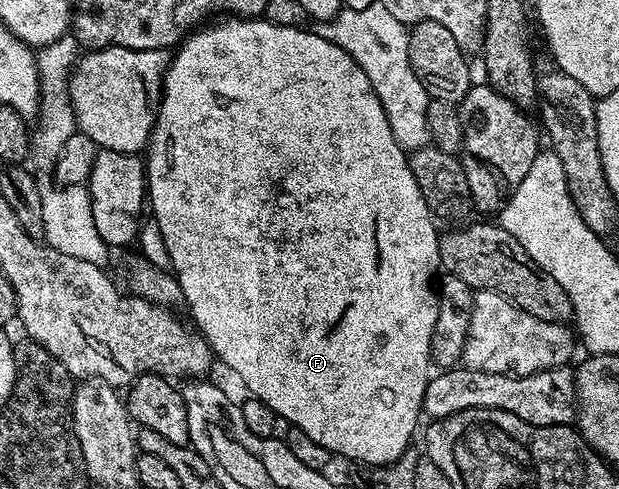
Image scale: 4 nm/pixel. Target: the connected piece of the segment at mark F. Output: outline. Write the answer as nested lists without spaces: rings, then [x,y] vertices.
[[[228,16],[228,17],[225,17],[225,18],[224,18],[224,19],[223,19],[223,20],[224,20],[224,21],[225,21],[225,22],[216,22],[216,23],[214,23],[214,24],[213,24],[213,26],[208,26],[208,25],[209,25],[209,24],[204,24],[204,25],[201,25],[201,26],[200,26],[200,27],[199,27],[199,29],[197,29],[197,30],[196,30],[196,31],[195,31],[195,32],[192,32],[192,33],[189,33],[189,34],[188,34],[188,35],[187,35],[187,37],[185,37],[185,39],[184,39],[184,41],[183,41],[183,42],[181,42],[181,43],[179,43],[179,46],[178,46],[178,49],[177,49],[177,50],[176,50],[176,51],[175,51],[175,53],[176,53],[176,52],[177,52],[177,54],[175,54],[175,53],[173,53],[173,54],[172,54],[172,55],[171,55],[171,58],[170,58],[170,61],[169,61],[169,64],[168,64],[168,70],[167,70],[167,71],[166,71],[166,72],[165,72],[165,73],[164,73],[164,84],[163,84],[163,87],[162,87],[162,89],[161,89],[161,91],[160,91],[160,104],[159,104],[159,106],[157,106],[157,107],[156,107],[156,123],[155,123],[155,124],[154,124],[154,126],[153,126],[153,128],[152,128],[152,135],[150,135],[150,136],[149,136],[149,137],[148,137],[148,144],[147,144],[147,147],[146,147],[146,198],[147,198],[147,201],[148,201],[148,202],[149,202],[149,203],[150,203],[150,210],[151,210],[151,206],[152,206],[152,218],[153,218],[153,220],[154,220],[154,221],[156,221],[156,230],[157,230],[157,232],[158,232],[158,233],[160,233],[160,242],[161,242],[161,244],[162,244],[162,245],[164,245],[164,250],[165,250],[165,252],[166,252],[166,253],[168,253],[168,258],[169,258],[169,260],[170,260],[170,261],[172,261],[172,266],[171,266],[171,265],[170,265],[170,270],[171,270],[171,273],[173,273],[173,274],[175,274],[175,276],[176,276],[176,279],[177,279],[177,280],[178,280],[178,284],[179,284],[179,285],[180,285],[180,287],[181,287],[181,288],[182,288],[182,292],[183,292],[183,293],[184,293],[184,306],[185,306],[185,307],[186,307],[186,310],[189,310],[189,312],[190,312],[190,313],[192,313],[192,318],[193,318],[193,319],[192,319],[192,318],[191,318],[191,321],[192,321],[192,322],[193,322],[193,323],[194,323],[194,326],[195,326],[195,329],[196,329],[196,330],[197,330],[197,331],[199,331],[199,333],[201,333],[201,334],[203,334],[203,336],[204,336],[204,338],[205,338],[205,339],[206,339],[206,341],[208,341],[208,347],[210,347],[210,348],[211,348],[211,349],[212,349],[212,353],[213,353],[213,355],[215,355],[215,357],[216,357],[216,358],[217,358],[217,359],[219,359],[219,361],[220,361],[220,358],[221,358],[221,360],[222,360],[222,361],[224,361],[224,362],[225,362],[225,364],[226,364],[226,365],[228,365],[228,366],[229,366],[229,368],[230,368],[230,369],[232,369],[232,370],[233,370],[233,372],[234,372],[234,373],[236,373],[236,374],[237,374],[237,376],[238,376],[238,377],[240,377],[240,382],[241,382],[241,384],[242,384],[242,385],[244,385],[244,386],[245,386],[245,388],[246,388],[246,389],[248,389],[248,391],[247,391],[247,393],[248,393],[248,394],[249,394],[249,395],[251,395],[251,397],[253,397],[253,398],[257,398],[257,399],[258,399],[258,400],[262,400],[262,404],[266,404],[266,405],[267,405],[267,406],[269,406],[269,407],[270,407],[270,409],[271,409],[271,410],[273,410],[273,411],[274,411],[274,412],[275,412],[275,414],[276,414],[276,416],[277,416],[277,419],[280,419],[280,420],[283,420],[283,421],[284,421],[284,418],[285,418],[285,420],[286,420],[286,421],[285,421],[285,423],[287,423],[287,425],[288,425],[288,426],[297,426],[297,427],[298,427],[298,429],[299,429],[299,430],[301,430],[301,431],[302,431],[302,432],[306,432],[306,436],[310,436],[310,440],[318,440],[318,444],[322,444],[322,445],[323,445],[323,446],[325,446],[325,448],[327,448],[327,449],[328,449],[328,450],[329,450],[329,451],[330,451],[330,452],[331,452],[331,453],[332,453],[332,455],[334,455],[334,456],[339,456],[339,457],[340,457],[340,454],[341,454],[341,456],[342,456],[342,457],[344,457],[344,458],[352,458],[352,459],[348,459],[348,460],[351,460],[351,461],[352,461],[352,462],[353,462],[353,463],[356,463],[356,464],[363,464],[363,465],[365,465],[365,466],[385,466],[385,465],[386,465],[386,464],[390,464],[390,463],[391,463],[391,462],[399,462],[399,461],[400,461],[400,458],[401,458],[401,457],[402,457],[402,455],[404,455],[404,454],[406,454],[406,453],[409,453],[409,450],[410,450],[410,447],[411,447],[411,446],[408,446],[408,445],[410,445],[410,444],[411,444],[411,442],[412,442],[412,433],[414,433],[414,432],[415,432],[415,430],[416,430],[416,421],[418,421],[418,420],[419,420],[419,418],[422,418],[422,407],[423,407],[423,404],[424,404],[424,397],[425,397],[425,396],[426,396],[426,384],[427,384],[427,383],[428,383],[428,380],[429,380],[429,377],[430,377],[430,363],[431,363],[431,360],[432,360],[432,357],[431,357],[431,356],[430,356],[430,336],[434,336],[434,324],[435,324],[435,322],[436,322],[436,321],[438,321],[438,304],[439,304],[439,303],[440,303],[440,295],[439,295],[439,293],[438,293],[438,290],[437,290],[437,287],[436,287],[436,286],[435,286],[435,285],[434,285],[434,283],[435,283],[435,282],[436,282],[436,281],[437,281],[437,278],[438,278],[438,275],[439,275],[439,274],[440,274],[440,273],[441,273],[441,270],[442,270],[442,267],[441,267],[441,264],[440,264],[440,234],[439,234],[439,233],[438,233],[438,229],[437,229],[437,230],[436,230],[436,226],[437,226],[437,223],[436,223],[436,222],[435,222],[435,221],[434,221],[434,219],[433,219],[433,217],[432,217],[432,213],[431,213],[431,212],[430,212],[430,208],[429,208],[429,207],[428,207],[428,205],[427,205],[427,204],[426,204],[426,200],[422,200],[422,192],[418,192],[418,180],[414,180],[414,172],[410,172],[410,168],[409,168],[409,167],[408,167],[408,154],[407,154],[407,153],[406,153],[406,151],[404,151],[404,149],[402,149],[402,148],[401,148],[401,147],[400,147],[400,145],[399,145],[399,144],[398,144],[398,140],[394,140],[394,132],[390,132],[390,120],[386,120],[386,112],[382,112],[382,100],[378,100],[378,96],[377,96],[377,95],[376,95],[376,93],[375,93],[375,92],[374,92],[374,88],[373,88],[373,87],[372,87],[372,85],[371,85],[371,84],[370,84],[370,80],[369,80],[369,79],[368,79],[368,77],[367,77],[367,76],[366,76],[366,72],[362,72],[362,68],[358,68],[358,64],[357,64],[357,63],[356,63],[356,62],[355,62],[355,60],[354,60],[354,59],[352,59],[352,57],[351,57],[351,56],[349,56],[349,54],[347,54],[347,52],[346,52],[346,51],[344,51],[344,50],[343,50],[343,49],[342,49],[342,48],[338,48],[338,44],[330,44],[330,40],[322,40],[322,36],[318,36],[318,35],[317,35],[317,34],[314,34],[314,33],[312,33],[312,31],[311,31],[311,29],[308,29],[308,28],[301,28],[301,27],[299,27],[299,26],[295,26],[295,27],[294,27],[294,28],[286,28],[286,27],[285,27],[285,26],[283,26],[283,25],[282,25],[282,24],[274,24],[274,23],[273,23],[273,22],[270,22],[270,21],[268,21],[268,19],[267,19],[267,18],[265,18],[265,17],[263,17],[263,16],[257,16],[257,17],[255,17],[255,18],[242,18],[242,17],[239,17],[239,16]]]

